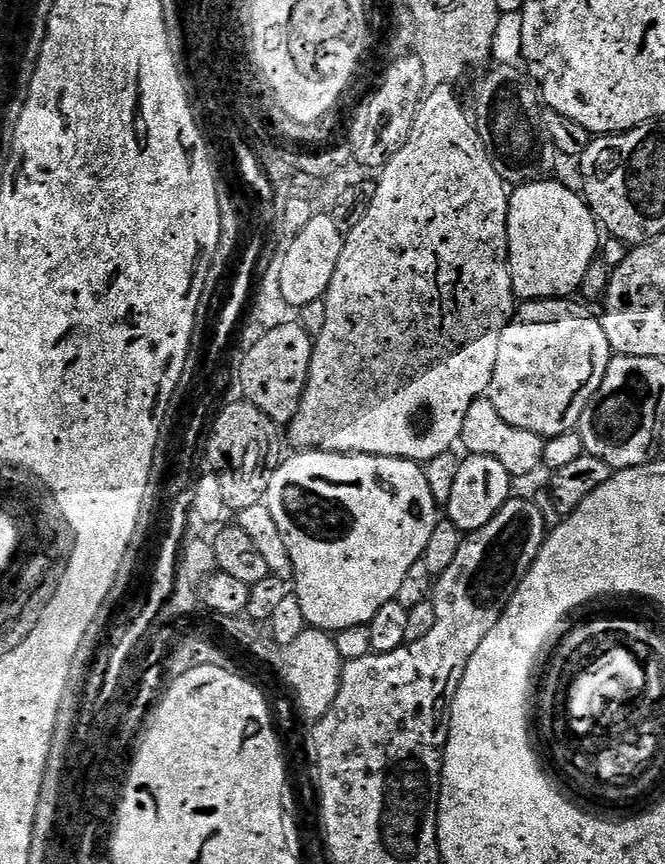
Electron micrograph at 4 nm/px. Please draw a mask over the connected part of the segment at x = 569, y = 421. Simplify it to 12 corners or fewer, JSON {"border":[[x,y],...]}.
{"border":[[568,298],[515,309],[490,398],[510,426],[575,432],[614,353]]}

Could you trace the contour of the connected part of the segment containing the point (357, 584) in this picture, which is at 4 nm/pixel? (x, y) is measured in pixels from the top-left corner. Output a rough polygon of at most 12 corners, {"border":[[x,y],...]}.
{"border":[[300,450],[266,501],[311,627],[393,603],[438,523],[417,461]]}

